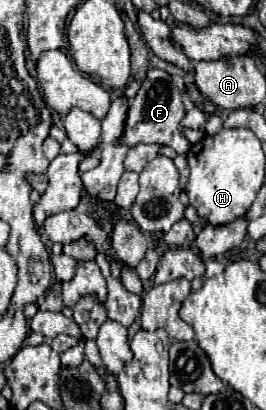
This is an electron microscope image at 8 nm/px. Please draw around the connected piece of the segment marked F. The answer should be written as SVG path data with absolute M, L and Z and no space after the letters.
M150 69L138 95L132 101L128 101L128 117L120 143L126 147L134 147L138 143L162 143L170 145L178 155L182 155L190 147L190 143L180 133L182 117L184 117L184 105L178 87L172 83L172 75L162 69Z

